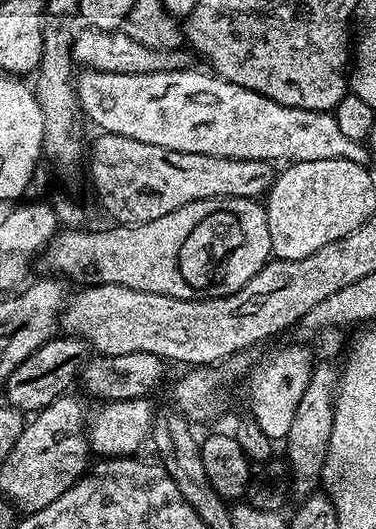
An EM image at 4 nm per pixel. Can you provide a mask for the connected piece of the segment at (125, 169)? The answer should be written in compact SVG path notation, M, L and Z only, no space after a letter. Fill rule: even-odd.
M101 132L100 138L92 145L92 181L96 184L96 193L104 204L104 209L113 217L113 222L121 225L141 225L186 203L211 197L250 197L260 199L271 189L274 180L274 169L269 162L234 159L233 157L211 157L170 151L166 147L154 147L154 143L138 143L138 139L126 139L126 135L114 135Z

